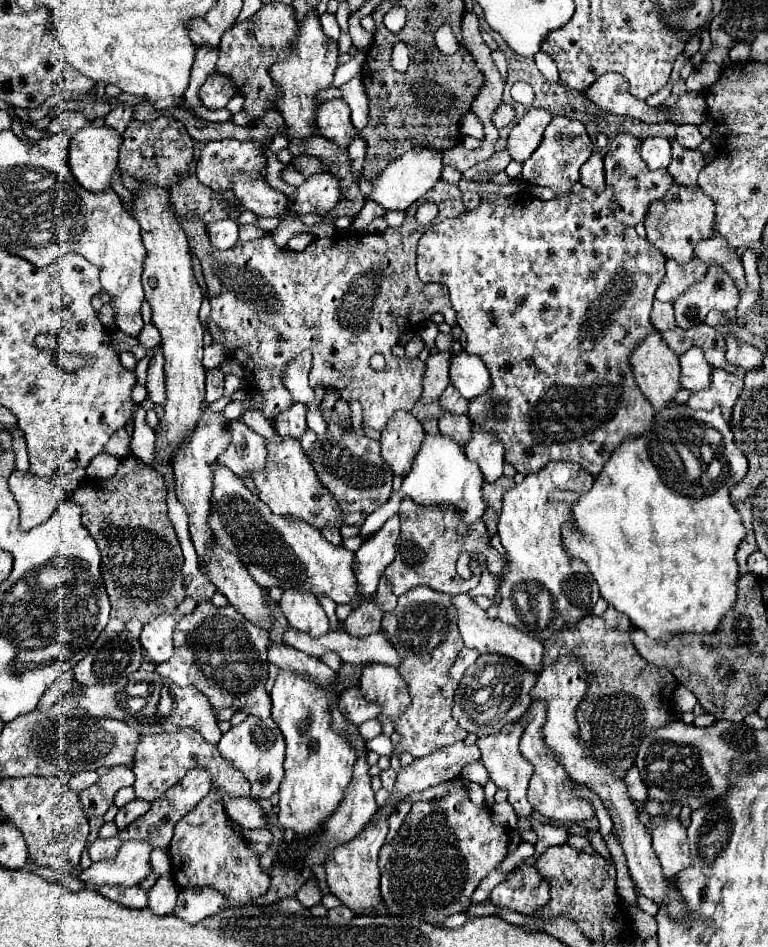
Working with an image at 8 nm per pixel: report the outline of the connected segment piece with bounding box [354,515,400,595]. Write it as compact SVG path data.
M394 515L382 525L378 533L366 539L356 551L354 573L358 579L358 587L364 595L372 595L372 591L376 591L382 571L394 561L398 533L400 533L400 517Z

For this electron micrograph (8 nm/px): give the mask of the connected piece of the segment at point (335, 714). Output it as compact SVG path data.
M338 703L332 705L332 725L334 725L336 729L340 729L340 731L350 731L350 737L356 741L358 761L356 761L356 765L354 765L354 777L352 777L352 781L350 781L350 785L348 785L346 799L344 799L342 805L336 809L336 813L328 819L328 823L326 823L326 827L324 827L324 839L320 839L320 841L314 845L314 849L308 851L308 855L306 855L306 859L304 859L304 869L312 869L314 865L320 865L320 863L324 861L324 855L326 855L326 853L330 853L332 849L340 847L342 843L352 841L352 839L362 831L362 827L374 817L374 813L378 811L378 805L376 805L376 801L374 801L374 791L372 791L372 787L370 787L370 775L368 775L364 739L358 735L358 727L352 725L352 723L348 723L348 721L344 719L344 715L338 711Z

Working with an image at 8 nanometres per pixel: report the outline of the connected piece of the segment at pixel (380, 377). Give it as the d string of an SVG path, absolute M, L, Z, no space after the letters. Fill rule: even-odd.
M440 179L432 191L428 191L422 199L412 203L406 211L406 221L400 227L388 227L384 233L360 233L350 237L322 237L312 241L304 251L290 251L288 247L278 247L272 237L246 241L242 247L232 247L226 251L214 249L206 223L196 215L190 213L184 221L180 221L188 245L192 253L202 263L202 273L206 281L208 299L212 299L212 311L208 317L208 331L216 343L222 343L226 353L238 359L246 369L246 381L252 389L264 393L264 417L272 421L278 413L292 405L290 393L284 389L280 379L280 369L294 359L304 349L310 349L314 355L312 369L310 369L310 387L322 385L324 389L332 389L340 395L340 399L360 401L364 409L364 425L376 431L382 431L388 417L398 411L410 411L412 405L422 395L422 375L424 363L416 361L400 361L392 355L390 347L398 343L400 331L407 327L416 327L419 323L428 321L434 313L442 313L448 325L456 325L456 311L448 299L448 289L444 285L424 285L416 275L416 247L418 239L424 235L426 227L416 221L416 209L424 203L432 201L438 205L438 215L434 223L440 223L448 217L458 217L464 213L462 193L456 183L448 183ZM374 353L382 353L386 357L386 367L382 371L374 371L370 367L370 359Z

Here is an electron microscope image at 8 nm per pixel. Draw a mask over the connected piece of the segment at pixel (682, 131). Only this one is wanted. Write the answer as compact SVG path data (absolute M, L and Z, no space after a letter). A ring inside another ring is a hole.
M678 125L676 127L676 141L686 149L698 149L698 145L704 141L696 125Z

